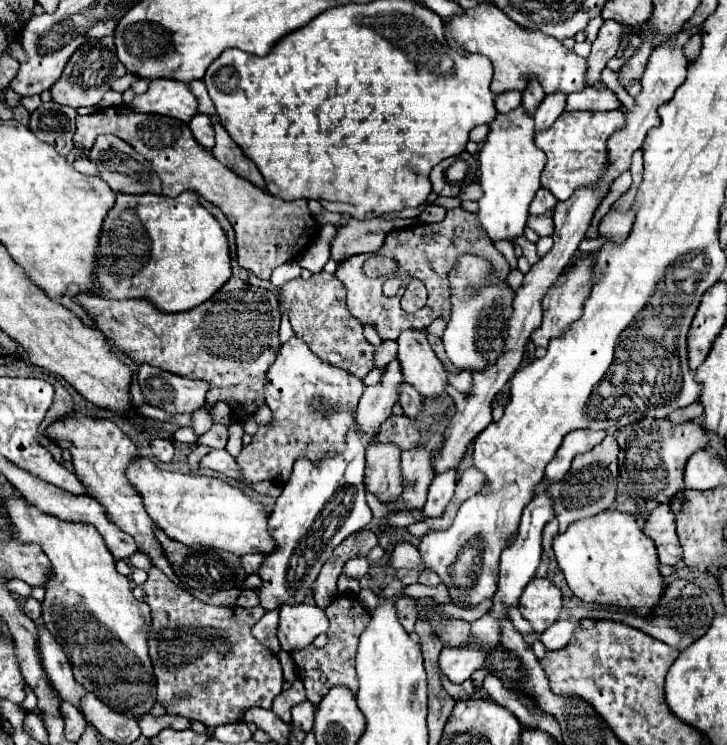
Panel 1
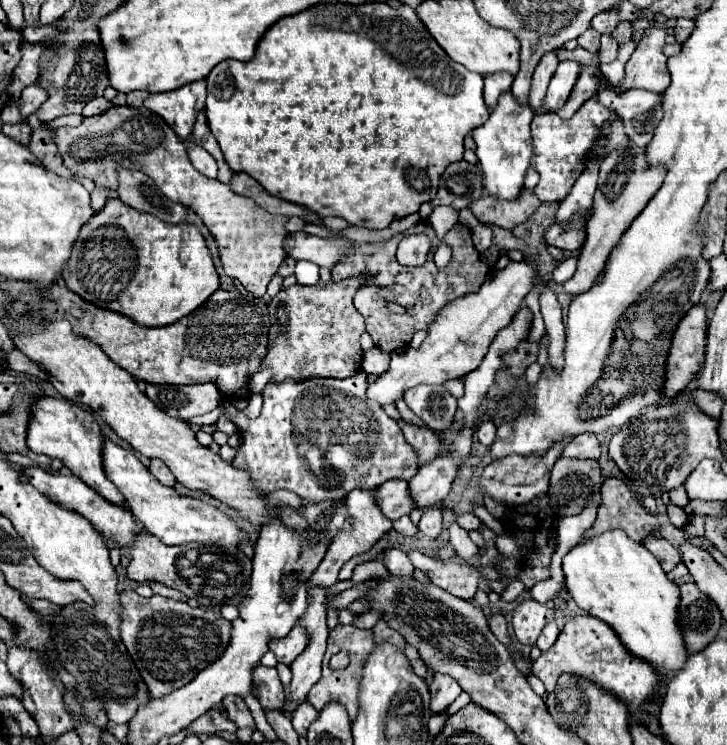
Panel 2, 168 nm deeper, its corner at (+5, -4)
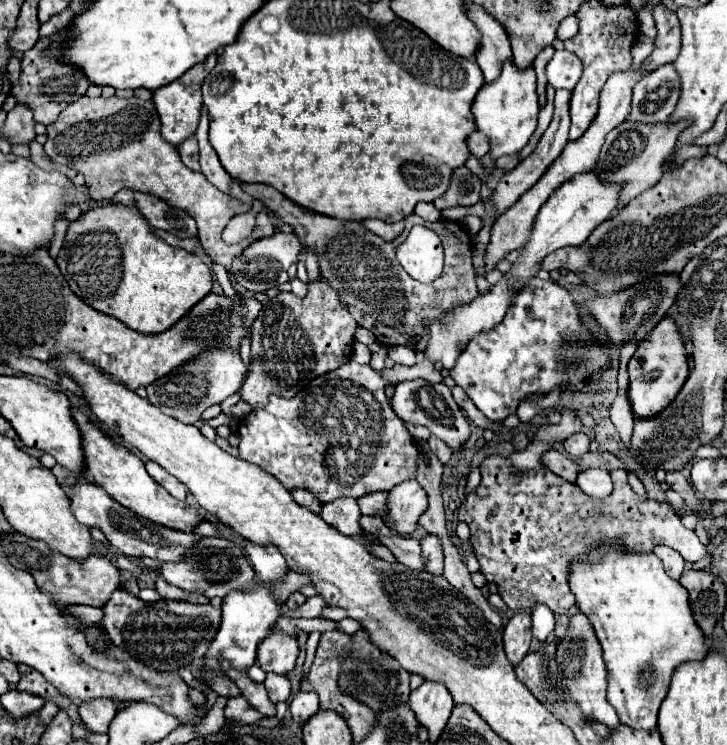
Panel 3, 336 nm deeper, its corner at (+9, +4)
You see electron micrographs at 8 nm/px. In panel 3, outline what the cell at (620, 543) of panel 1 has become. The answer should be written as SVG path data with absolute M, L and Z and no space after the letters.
M599 546L583 562L577 562L571 572L571 592L601 642L609 674L607 700L617 710L621 724L629 728L657 728L657 712L667 696L675 668L689 660L703 660L709 654L707 638L689 608L689 594L679 582L667 576L661 560L653 552L639 556L625 552L621 546Z

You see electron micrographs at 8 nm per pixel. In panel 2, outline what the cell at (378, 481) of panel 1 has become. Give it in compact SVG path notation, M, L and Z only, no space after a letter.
M355 488L347 494L349 500L349 524L345 524L345 532L341 532L341 536L337 536L337 540L329 546L325 560L319 564L317 572L313 572L313 580L309 580L309 584L325 584L327 588L333 586L337 582L337 574L341 570L341 566L355 554L361 554L365 550L369 550L377 540L383 538L383 534L387 534L391 530L391 520L383 516L381 508L377 506L377 490L363 490L363 488Z

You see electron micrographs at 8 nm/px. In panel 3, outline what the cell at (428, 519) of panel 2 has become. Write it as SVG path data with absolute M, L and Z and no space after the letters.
M427 536L421 540L421 558L427 572L433 572L435 576L443 574L443 550L437 536Z

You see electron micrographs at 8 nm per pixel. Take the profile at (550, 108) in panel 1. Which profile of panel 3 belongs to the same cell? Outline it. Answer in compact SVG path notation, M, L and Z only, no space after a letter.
M557 50L553 60L547 64L547 80L553 88L573 90L581 78L581 60L569 50Z

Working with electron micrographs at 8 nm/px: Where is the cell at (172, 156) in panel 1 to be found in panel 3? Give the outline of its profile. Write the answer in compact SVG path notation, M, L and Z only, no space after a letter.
M81 96L79 100L75 100L73 104L69 104L57 118L57 122L49 124L47 126L47 144L45 144L45 154L53 160L53 162L59 162L59 164L65 164L77 172L81 172L85 176L85 184L89 188L89 196L95 198L95 200L103 200L103 198L113 198L119 190L123 188L129 188L129 190L135 190L135 192L149 192L153 196L157 196L159 200L167 202L169 206L173 208L181 208L185 210L189 216L195 218L197 222L197 228L199 228L199 240L205 248L205 252L209 254L209 258L213 262L219 262L223 264L225 268L229 268L229 264L233 262L233 258L237 258L241 254L241 250L251 244L253 240L259 240L259 238L265 238L265 236L271 236L275 232L273 224L269 222L269 216L267 212L259 212L257 214L257 224L255 224L255 230L251 232L251 236L245 240L245 242L239 242L239 244L225 244L223 238L221 238L221 232L225 230L227 222L241 214L241 212L247 212L251 206L229 196L229 194L223 194L219 192L203 174L199 172L193 172L189 170L181 158L179 158L179 152L167 144L161 136L161 124L159 124L159 116L157 116L157 110L153 106L153 102L145 102L145 100L139 100L139 98L117 98L117 96L111 96L111 98L87 98L87 96Z

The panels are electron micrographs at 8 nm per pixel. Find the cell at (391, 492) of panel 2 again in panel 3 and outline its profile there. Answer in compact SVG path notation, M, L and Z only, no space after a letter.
M373 492L357 500L361 512L365 516L383 516L387 512L387 494L385 492Z

